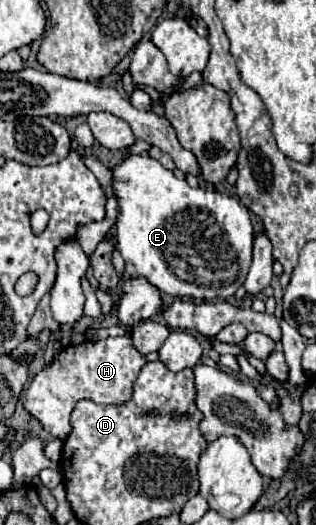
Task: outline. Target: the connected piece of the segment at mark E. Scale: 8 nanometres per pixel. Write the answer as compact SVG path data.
M133 155L133 157L127 157L123 159L119 165L115 165L115 171L113 171L113 191L119 199L119 219L117 219L117 225L115 225L115 235L117 235L117 249L119 253L123 255L125 259L125 273L123 277L129 279L129 277L145 277L151 285L155 285L159 291L163 293L169 293L173 297L179 297L179 299L195 299L195 301L217 301L217 299L227 299L231 295L235 295L235 291L243 285L245 277L247 277L247 271L249 271L249 265L251 265L251 253L253 253L253 223L251 223L251 217L249 217L249 211L245 205L241 205L235 197L229 197L229 195L221 195L213 189L201 189L201 187L189 187L185 179L177 179L173 175L173 171L165 169L159 161L151 159L151 157L143 157L143 155Z

